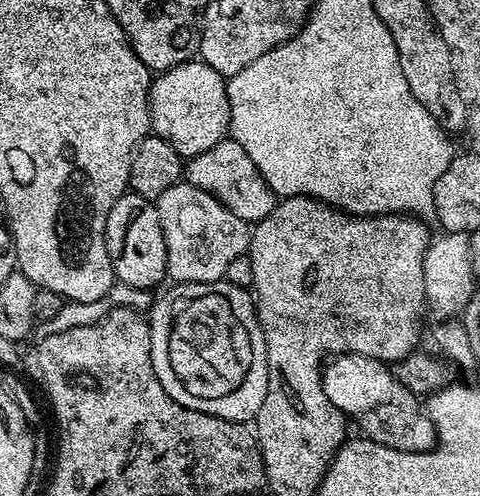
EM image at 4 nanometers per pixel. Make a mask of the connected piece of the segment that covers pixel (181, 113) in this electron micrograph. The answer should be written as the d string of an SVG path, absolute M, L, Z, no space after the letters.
M197 58L154 75L149 86L149 123L152 135L163 138L183 158L210 152L229 136L226 77Z

